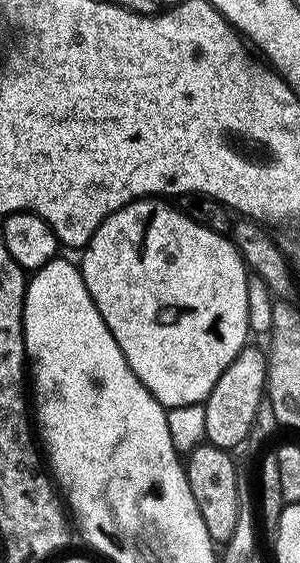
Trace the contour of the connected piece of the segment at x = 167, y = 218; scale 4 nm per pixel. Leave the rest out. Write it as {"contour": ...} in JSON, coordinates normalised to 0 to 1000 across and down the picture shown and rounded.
{"contour":[[[497,348],[453,353],[407,371],[377,375],[370,384],[347,389],[347,398],[317,409],[313,419],[303,421],[293,435],[277,442],[273,451],[280,455],[273,462],[267,460],[267,474],[290,515],[313,533],[343,572],[367,583],[383,607],[407,618],[427,652],[463,673],[470,686],[490,689],[533,714],[537,721],[570,725],[683,716],[740,661],[823,613],[833,600],[823,529],[823,504],[833,487],[790,435],[757,417],[747,421],[657,398],[653,393],[550,359],[557,359],[550,353]]]}

